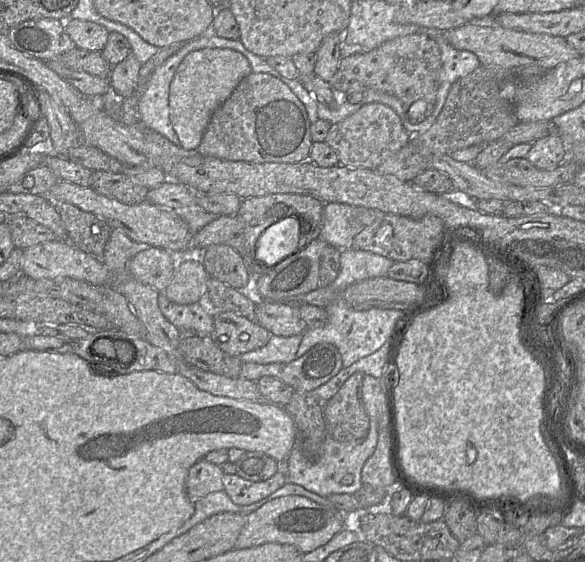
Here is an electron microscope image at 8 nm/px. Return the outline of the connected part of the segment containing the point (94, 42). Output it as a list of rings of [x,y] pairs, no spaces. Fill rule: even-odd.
[[[68,18],[65,22],[65,31],[76,48],[94,52],[103,50],[109,36],[109,31],[104,26],[73,18]]]

